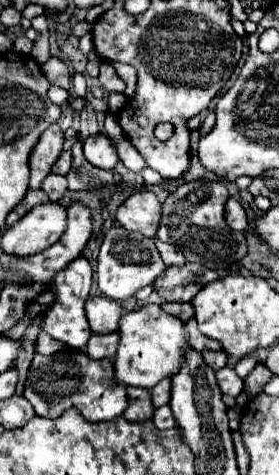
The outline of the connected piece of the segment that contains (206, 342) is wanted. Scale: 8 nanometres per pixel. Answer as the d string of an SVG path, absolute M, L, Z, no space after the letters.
M194 318L186 322L186 328L188 328L188 332L190 332L190 338L188 338L188 342L190 342L190 348L194 348L196 352L220 350L220 344L218 344L216 340L210 340L208 336L202 336L202 334L198 332L198 328L196 328L196 320L194 320Z

